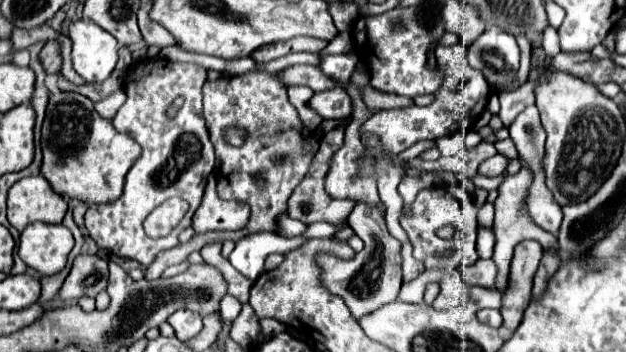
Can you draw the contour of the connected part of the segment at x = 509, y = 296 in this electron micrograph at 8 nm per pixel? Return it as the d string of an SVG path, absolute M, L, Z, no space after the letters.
M522 241L514 249L510 263L508 285L502 291L502 317L504 327L514 331L524 315L524 309L532 301L532 277L542 259L542 247L538 241Z

